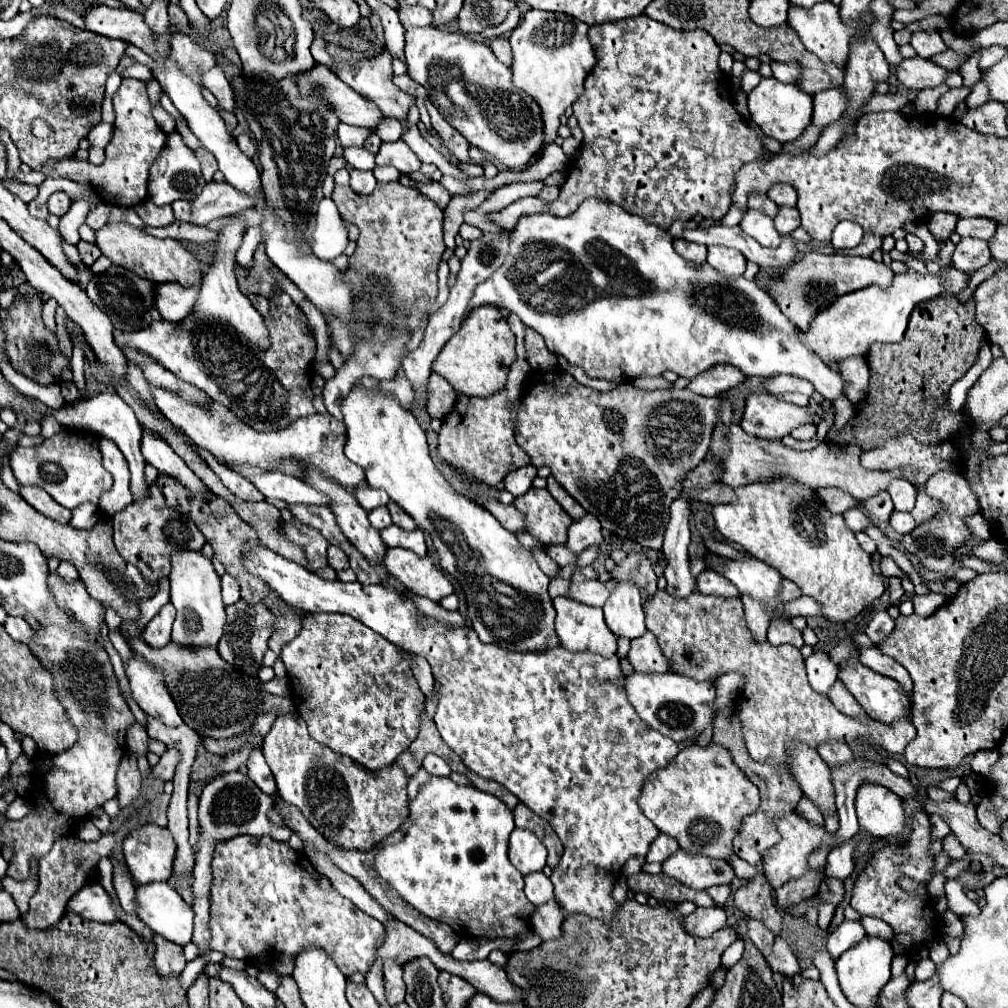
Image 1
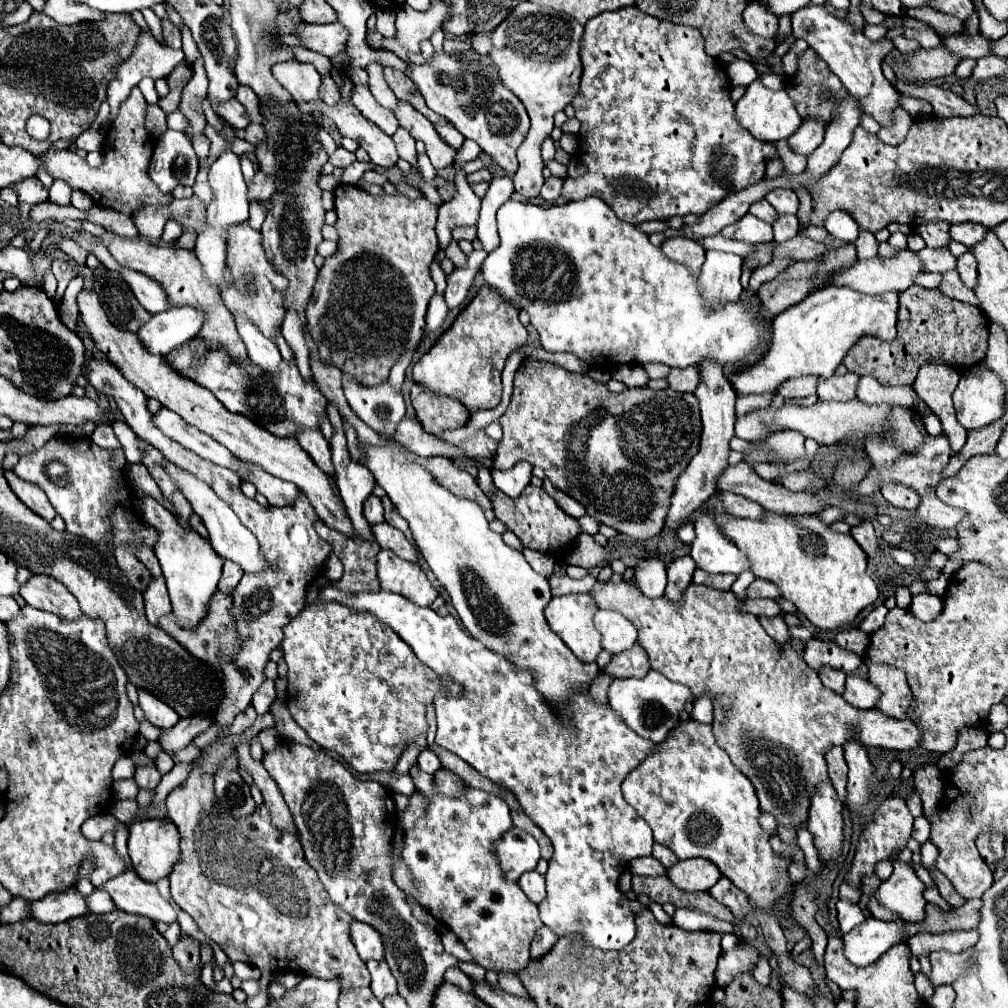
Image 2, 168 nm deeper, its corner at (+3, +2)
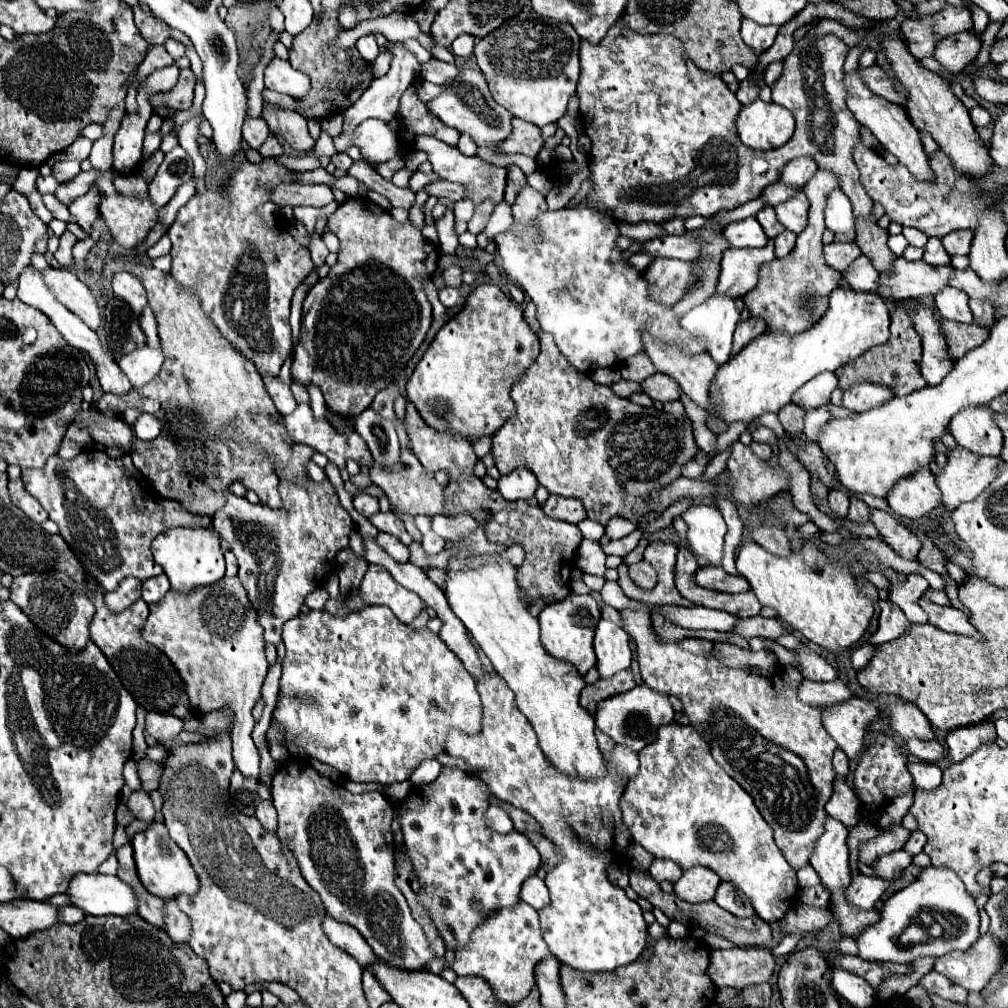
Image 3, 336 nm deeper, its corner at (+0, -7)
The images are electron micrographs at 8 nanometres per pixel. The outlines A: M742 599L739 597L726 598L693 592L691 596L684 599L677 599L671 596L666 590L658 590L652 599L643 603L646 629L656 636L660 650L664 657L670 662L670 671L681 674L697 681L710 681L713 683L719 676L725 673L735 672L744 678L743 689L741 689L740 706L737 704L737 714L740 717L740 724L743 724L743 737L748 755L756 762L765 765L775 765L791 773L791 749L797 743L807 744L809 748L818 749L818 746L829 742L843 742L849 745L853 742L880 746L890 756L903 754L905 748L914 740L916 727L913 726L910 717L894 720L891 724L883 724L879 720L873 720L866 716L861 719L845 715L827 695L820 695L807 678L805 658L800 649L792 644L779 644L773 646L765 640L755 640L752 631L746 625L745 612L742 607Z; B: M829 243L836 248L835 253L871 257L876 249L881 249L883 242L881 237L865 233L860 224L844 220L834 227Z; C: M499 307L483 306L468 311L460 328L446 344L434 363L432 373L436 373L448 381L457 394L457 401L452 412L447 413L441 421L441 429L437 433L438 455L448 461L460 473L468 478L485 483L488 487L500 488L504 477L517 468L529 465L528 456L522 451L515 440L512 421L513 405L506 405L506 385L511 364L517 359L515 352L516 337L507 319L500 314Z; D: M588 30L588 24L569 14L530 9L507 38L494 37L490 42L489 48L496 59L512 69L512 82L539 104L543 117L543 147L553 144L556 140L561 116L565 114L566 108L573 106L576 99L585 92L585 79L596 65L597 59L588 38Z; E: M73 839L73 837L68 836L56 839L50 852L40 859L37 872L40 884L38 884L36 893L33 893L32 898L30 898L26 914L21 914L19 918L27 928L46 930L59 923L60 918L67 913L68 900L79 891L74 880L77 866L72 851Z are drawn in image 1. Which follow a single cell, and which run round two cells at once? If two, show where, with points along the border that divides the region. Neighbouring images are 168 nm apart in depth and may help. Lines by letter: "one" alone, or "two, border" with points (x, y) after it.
A: one
B: two, border (865, 233), (861, 241), (853, 247), (836, 249)
C: two, border (503, 389), (488, 397), (457, 395)
D: two, border (507, 38), (511, 55), (509, 66)
E: one

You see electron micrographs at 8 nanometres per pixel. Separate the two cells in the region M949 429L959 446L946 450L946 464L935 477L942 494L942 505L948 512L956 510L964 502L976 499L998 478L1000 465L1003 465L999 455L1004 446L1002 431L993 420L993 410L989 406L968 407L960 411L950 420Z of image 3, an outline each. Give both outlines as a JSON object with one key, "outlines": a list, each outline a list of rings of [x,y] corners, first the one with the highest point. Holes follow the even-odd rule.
{"outlines":[[[[989,406],[968,407],[960,411],[950,420],[949,429],[963,450],[980,456],[1001,455],[1004,439]]],[[[959,446],[946,450],[946,454],[946,464],[942,467],[941,473],[935,479],[942,494],[942,505],[950,512],[956,510],[960,504],[976,499],[984,489],[987,489],[998,478],[999,468],[1000,465],[1003,465],[1003,460],[1000,456],[974,455]]]]}

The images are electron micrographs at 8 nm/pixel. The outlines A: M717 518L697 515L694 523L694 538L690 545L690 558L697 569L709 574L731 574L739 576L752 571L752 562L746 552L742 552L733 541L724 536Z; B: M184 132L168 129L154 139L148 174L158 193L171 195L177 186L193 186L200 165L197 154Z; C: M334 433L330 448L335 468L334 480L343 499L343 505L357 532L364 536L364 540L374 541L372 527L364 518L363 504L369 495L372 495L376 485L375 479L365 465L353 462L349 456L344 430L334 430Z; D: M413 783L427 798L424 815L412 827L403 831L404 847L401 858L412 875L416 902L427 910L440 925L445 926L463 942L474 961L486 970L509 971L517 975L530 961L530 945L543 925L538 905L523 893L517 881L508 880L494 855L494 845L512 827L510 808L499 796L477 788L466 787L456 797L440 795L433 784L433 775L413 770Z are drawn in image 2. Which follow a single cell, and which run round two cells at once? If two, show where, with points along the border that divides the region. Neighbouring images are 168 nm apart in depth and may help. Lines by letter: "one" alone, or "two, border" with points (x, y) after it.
A: one
B: one
C: one
D: one

